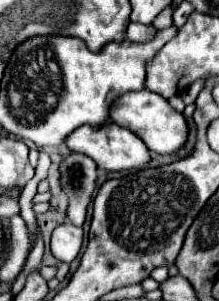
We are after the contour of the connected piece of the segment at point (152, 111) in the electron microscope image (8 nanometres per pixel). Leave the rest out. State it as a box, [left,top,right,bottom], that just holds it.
[110,91,188,155]

